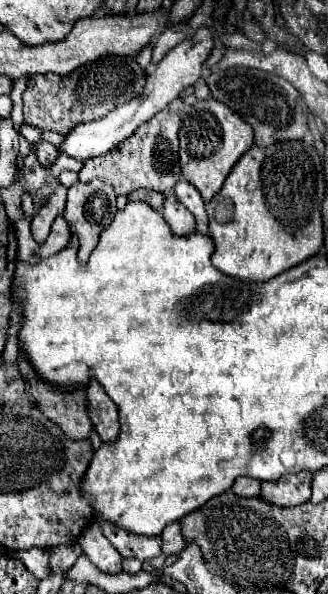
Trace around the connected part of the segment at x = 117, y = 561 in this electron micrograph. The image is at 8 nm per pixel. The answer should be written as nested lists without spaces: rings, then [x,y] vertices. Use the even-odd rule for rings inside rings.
[[[93,522],[89,524],[83,534],[79,536],[79,544],[85,552],[85,556],[105,574],[117,574],[121,572],[123,558],[119,552],[109,544],[109,540],[101,534],[101,528]]]

